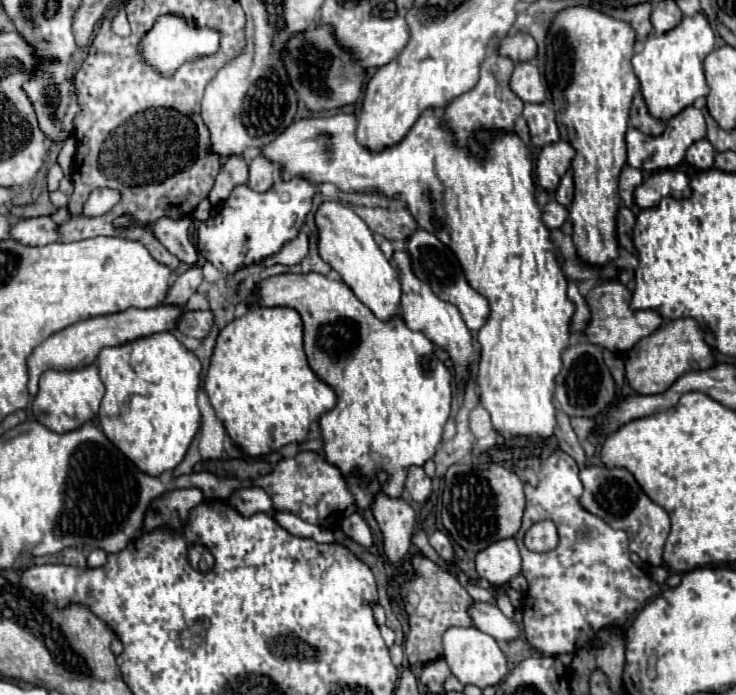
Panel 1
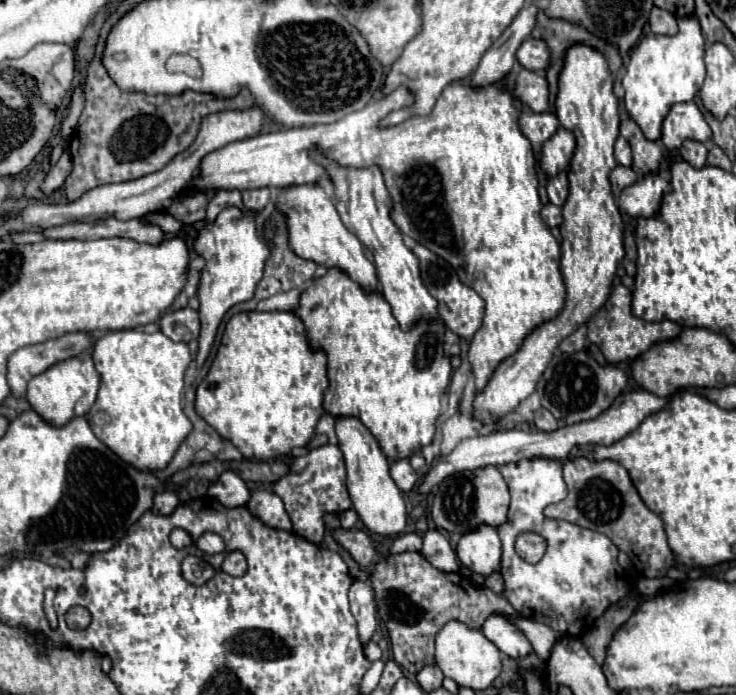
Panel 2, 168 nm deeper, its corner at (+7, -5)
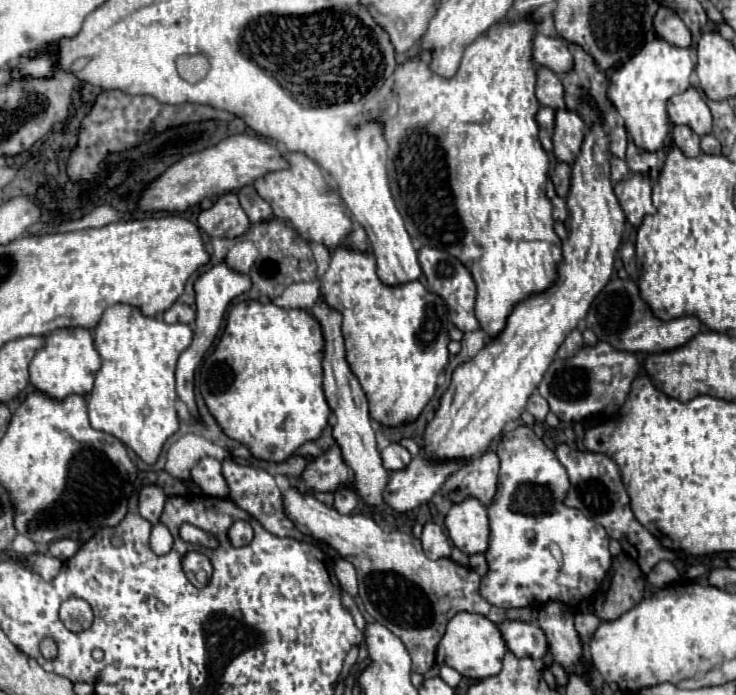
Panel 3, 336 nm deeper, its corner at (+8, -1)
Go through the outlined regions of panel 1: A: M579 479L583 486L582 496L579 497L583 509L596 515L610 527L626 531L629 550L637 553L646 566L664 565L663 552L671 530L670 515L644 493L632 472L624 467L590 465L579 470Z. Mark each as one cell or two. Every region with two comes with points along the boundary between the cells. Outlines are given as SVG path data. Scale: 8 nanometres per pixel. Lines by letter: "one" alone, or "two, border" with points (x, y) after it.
A: one

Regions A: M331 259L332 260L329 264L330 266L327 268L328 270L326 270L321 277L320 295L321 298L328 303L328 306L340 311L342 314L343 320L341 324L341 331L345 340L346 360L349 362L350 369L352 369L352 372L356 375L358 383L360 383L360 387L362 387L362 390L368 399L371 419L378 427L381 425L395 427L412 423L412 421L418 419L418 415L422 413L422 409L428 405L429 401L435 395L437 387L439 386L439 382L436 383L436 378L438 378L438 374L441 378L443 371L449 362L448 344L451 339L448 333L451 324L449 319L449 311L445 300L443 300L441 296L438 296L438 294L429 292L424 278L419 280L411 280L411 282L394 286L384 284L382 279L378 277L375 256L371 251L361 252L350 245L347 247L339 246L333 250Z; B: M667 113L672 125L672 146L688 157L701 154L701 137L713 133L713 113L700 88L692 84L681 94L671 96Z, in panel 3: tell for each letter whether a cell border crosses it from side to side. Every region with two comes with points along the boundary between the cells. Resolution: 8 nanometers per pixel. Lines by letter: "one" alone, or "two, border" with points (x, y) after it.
A: one
B: two, border (672, 126), (674, 124), (688, 125), (701, 136)

